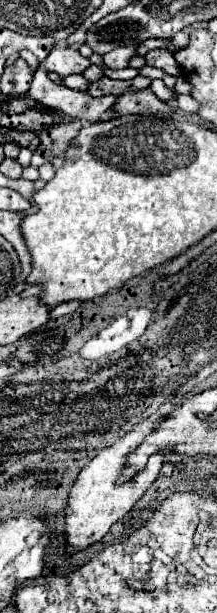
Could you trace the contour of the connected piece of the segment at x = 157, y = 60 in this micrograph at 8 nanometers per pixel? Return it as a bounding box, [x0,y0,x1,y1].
[145,50,181,76]

